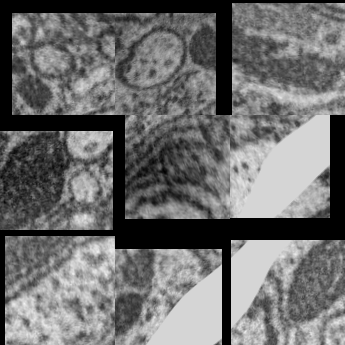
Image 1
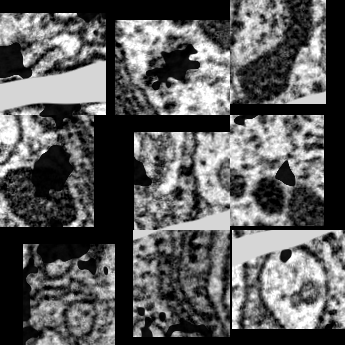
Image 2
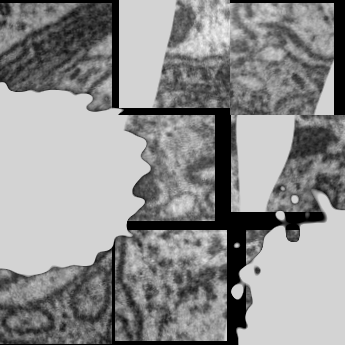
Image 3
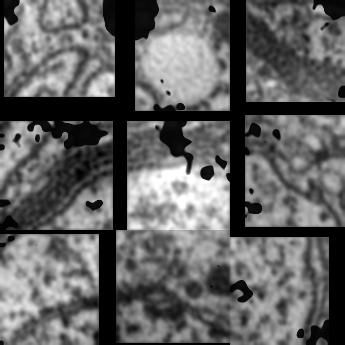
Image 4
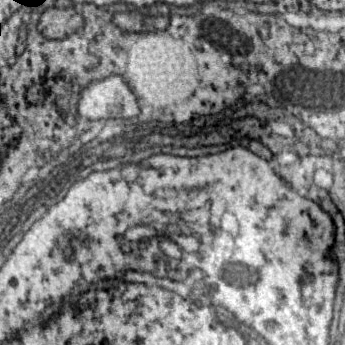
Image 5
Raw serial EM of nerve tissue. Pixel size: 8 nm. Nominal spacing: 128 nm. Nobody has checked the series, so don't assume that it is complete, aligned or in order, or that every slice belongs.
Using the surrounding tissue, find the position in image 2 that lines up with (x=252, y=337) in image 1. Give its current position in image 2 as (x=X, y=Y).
(x=290, y=124)

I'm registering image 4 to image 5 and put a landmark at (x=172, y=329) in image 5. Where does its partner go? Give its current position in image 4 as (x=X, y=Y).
(x=173, y=327)

